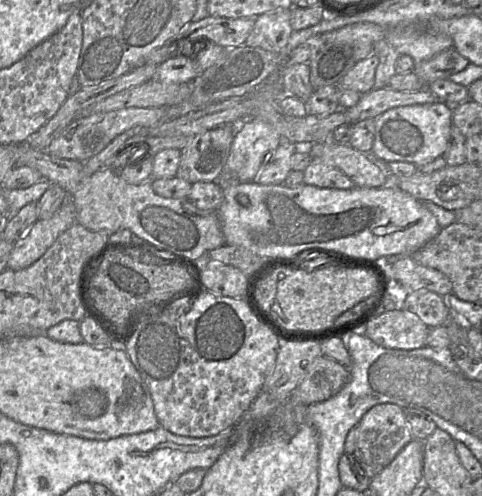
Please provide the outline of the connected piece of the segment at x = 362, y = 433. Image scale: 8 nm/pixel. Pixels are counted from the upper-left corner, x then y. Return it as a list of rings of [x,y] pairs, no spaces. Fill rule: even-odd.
[[[382,403],[373,406],[363,415],[357,427],[358,435],[353,456],[369,479],[382,471],[413,439],[404,416],[404,410],[396,404]]]

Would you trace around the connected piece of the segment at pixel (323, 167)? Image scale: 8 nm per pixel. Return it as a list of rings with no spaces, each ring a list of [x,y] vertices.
[[[312,160],[303,174],[304,184],[319,188],[351,189],[356,186],[342,171],[318,160]]]

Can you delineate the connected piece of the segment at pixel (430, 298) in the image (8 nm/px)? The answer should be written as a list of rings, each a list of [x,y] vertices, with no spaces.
[[[428,290],[405,291],[403,310],[414,313],[430,328],[445,325],[451,317],[445,297]]]

